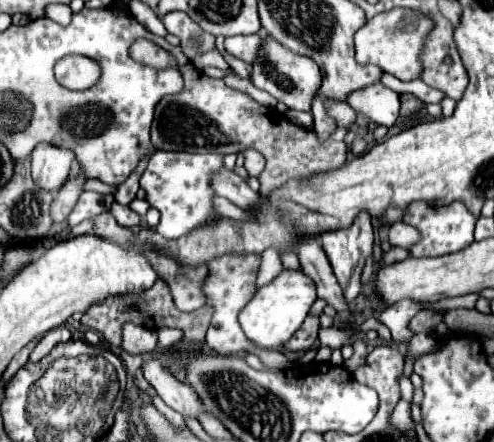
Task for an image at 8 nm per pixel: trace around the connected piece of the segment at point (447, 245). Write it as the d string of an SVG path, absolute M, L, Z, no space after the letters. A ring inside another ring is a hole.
M413 201L401 221L405 225L411 225L419 231L421 239L409 247L409 257L435 257L435 255L445 255L445 253L455 253L457 249L463 249L465 245L469 245L473 241L473 229L477 223L477 215L473 211L467 209L467 205L463 201L453 201L449 205L443 207L435 207L429 205L425 201Z

